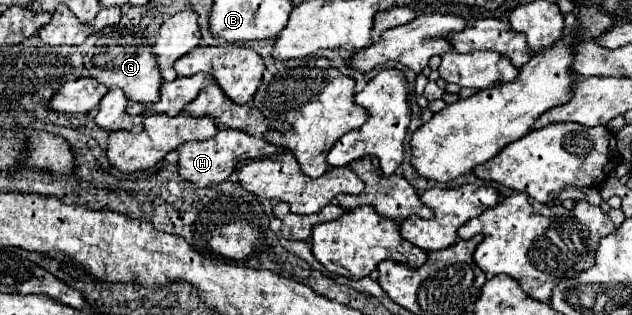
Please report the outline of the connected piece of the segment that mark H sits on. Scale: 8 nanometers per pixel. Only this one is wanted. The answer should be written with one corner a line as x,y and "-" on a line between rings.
218,130
218,134
214,138
204,140
204,142
188,142
184,146
178,146
176,152
178,152
180,178
198,186
198,188
206,188
206,186
220,184
228,176
232,176
232,172
236,170
236,166
242,160
266,158
270,154
284,152
284,148
268,144
264,138
252,138
250,134
240,134
240,130

